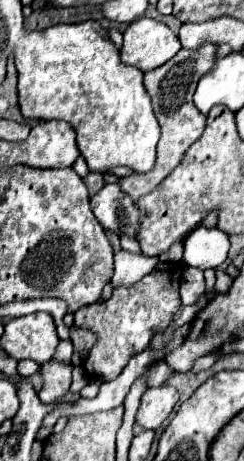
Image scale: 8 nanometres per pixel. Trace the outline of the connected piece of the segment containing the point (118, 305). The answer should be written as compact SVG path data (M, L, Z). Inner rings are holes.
M159 262L157 268L147 274L141 282L133 286L119 286L113 290L113 296L105 302L89 304L85 308L79 308L75 312L75 322L71 328L87 328L97 334L97 342L89 350L89 356L83 364L83 368L103 382L109 382L121 374L121 368L125 368L127 360L131 360L135 354L141 354L151 338L157 332L163 332L175 312L181 306L179 298L179 274L183 272L181 262Z

